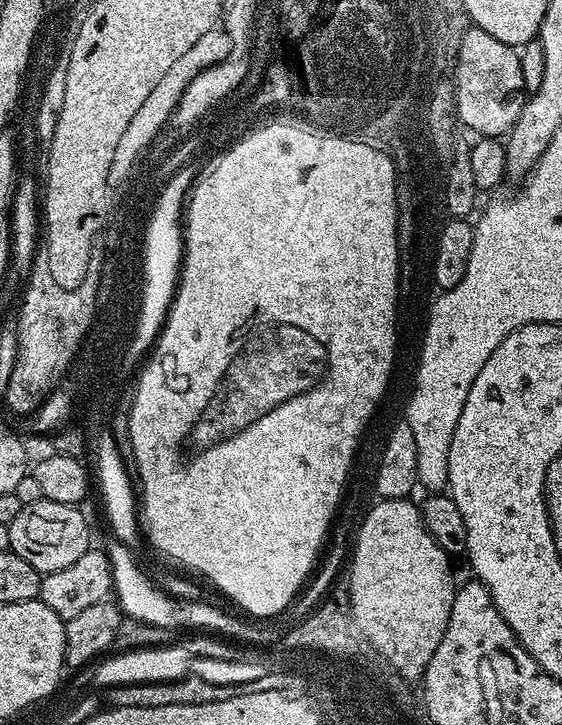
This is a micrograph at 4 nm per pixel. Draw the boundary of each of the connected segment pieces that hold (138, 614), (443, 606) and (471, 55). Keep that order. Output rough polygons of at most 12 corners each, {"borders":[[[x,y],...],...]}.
{"borders":[[[122,541],[104,551],[113,591],[127,616],[156,627],[204,628],[231,639],[240,624],[211,607],[176,608],[146,578]],[[380,498],[356,619],[405,681],[450,622],[453,561],[411,499]],[[469,26],[455,64],[465,129],[503,137],[526,99],[520,53]]]}

